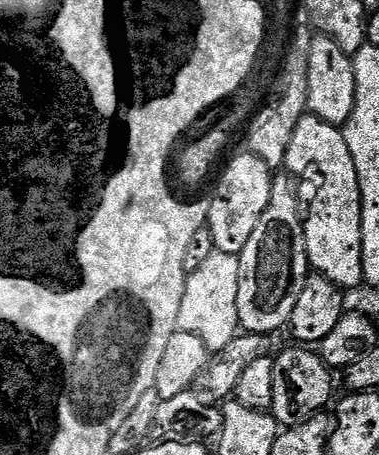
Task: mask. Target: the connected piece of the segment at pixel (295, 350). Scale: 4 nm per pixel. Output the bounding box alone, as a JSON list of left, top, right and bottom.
[271,345,334,429]

